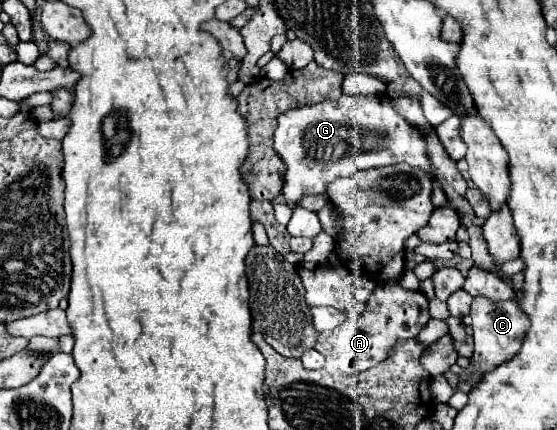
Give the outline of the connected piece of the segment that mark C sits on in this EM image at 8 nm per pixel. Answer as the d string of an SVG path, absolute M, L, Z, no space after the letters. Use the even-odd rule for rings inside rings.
M474 299L472 303L472 327L474 327L474 355L470 359L470 367L464 369L458 375L458 389L468 393L472 391L472 383L470 377L474 373L490 373L494 371L498 365L510 361L514 355L518 355L520 343L526 335L526 329L530 327L530 321L526 319L526 315L522 315L518 311L518 303L516 301L490 301L490 299Z

